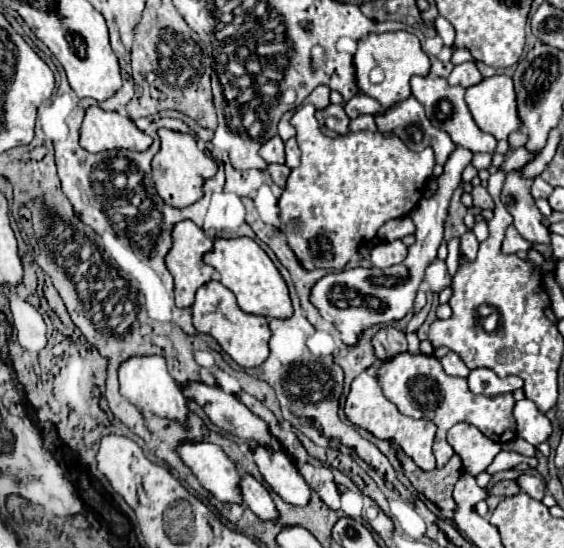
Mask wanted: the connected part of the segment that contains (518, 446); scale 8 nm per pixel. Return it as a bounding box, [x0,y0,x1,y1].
[502,437,532,456]

